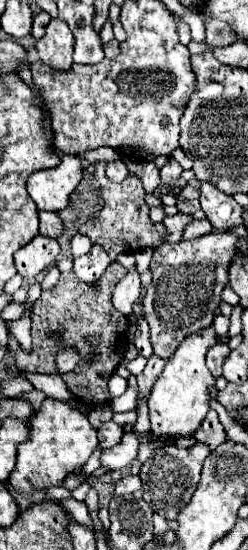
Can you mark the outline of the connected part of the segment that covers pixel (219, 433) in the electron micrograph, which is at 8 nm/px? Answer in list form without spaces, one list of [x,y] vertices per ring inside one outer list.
[[[210,410],[210,412],[206,414],[206,420],[200,424],[198,432],[194,432],[194,438],[196,438],[198,442],[208,444],[212,450],[226,440],[224,428],[222,428],[222,424],[220,424],[220,420],[218,420],[218,414],[216,414],[214,410]]]

